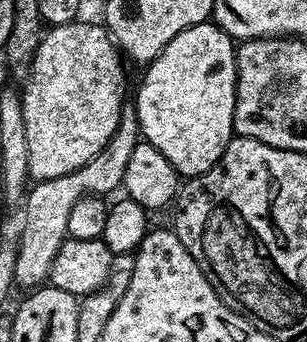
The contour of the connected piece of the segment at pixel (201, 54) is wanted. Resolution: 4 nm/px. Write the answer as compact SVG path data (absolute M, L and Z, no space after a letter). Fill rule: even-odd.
M203 21L189 27L170 41L157 55L157 59L146 66L147 74L135 93L133 108L139 120L142 140L148 141L179 172L180 178L200 177L209 167L221 159L225 147L233 136L233 111L235 110L235 51L236 42L224 29Z

